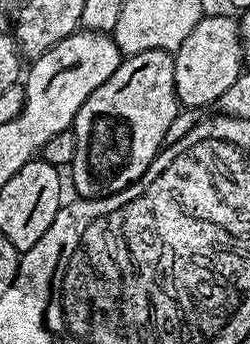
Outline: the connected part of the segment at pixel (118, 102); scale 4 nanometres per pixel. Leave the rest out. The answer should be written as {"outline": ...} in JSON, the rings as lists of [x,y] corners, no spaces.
{"outline":[[[149,49],[119,61],[116,72],[84,100],[74,117],[76,150],[68,173],[78,198],[107,198],[138,182],[162,149],[165,133],[180,111],[174,83],[174,54]]]}

